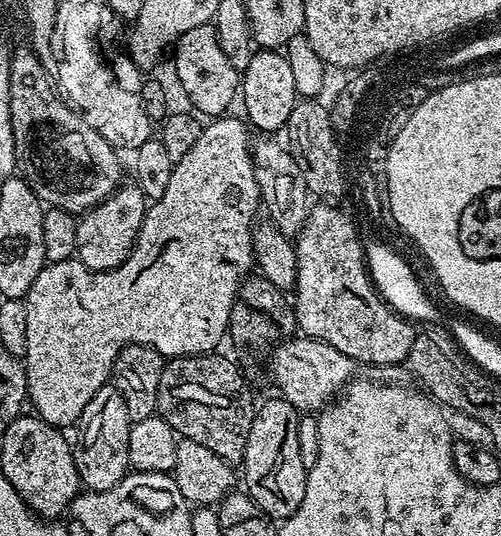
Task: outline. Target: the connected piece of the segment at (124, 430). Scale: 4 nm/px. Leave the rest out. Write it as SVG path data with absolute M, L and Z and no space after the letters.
M112 382L105 383L91 397L87 409L81 415L81 440L73 447L75 469L81 478L82 488L90 491L106 491L125 478L129 466L129 438L134 422L127 413L127 401L123 401L123 393Z

